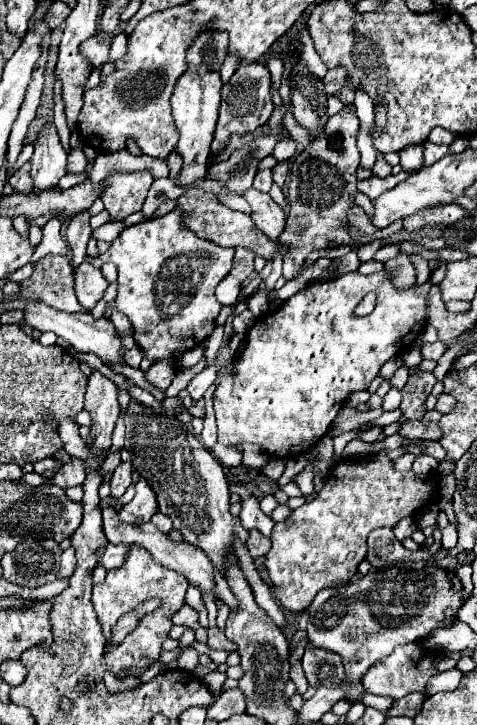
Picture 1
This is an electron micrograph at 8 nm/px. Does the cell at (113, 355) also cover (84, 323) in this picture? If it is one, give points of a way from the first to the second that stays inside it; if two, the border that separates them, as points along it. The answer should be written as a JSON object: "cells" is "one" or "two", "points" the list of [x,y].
{"cells":"one","points":[[98,337]]}

